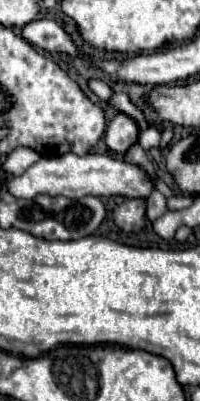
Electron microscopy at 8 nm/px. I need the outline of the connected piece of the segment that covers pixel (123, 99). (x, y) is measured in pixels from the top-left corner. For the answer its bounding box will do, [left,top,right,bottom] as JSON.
[110,92,148,130]

